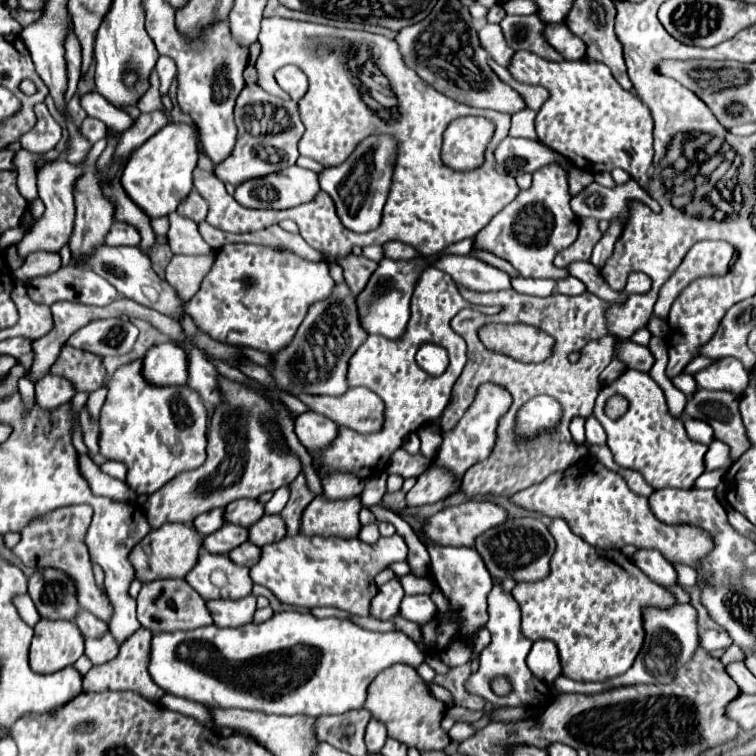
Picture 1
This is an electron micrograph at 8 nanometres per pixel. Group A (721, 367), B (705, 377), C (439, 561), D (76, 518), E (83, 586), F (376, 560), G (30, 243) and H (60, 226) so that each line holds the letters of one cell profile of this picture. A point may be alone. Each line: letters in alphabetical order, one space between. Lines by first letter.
A B
C
D E
F
G H

